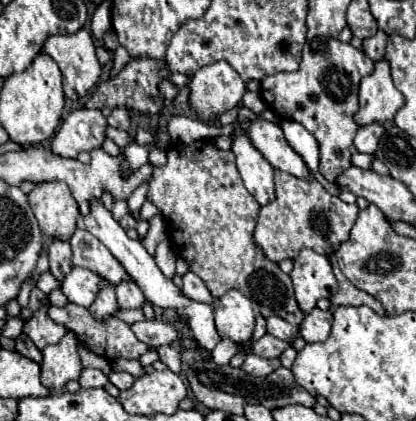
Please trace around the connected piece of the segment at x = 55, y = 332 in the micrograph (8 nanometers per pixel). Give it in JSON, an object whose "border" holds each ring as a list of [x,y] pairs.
{"border":[[[40,307],[32,319],[28,319],[24,323],[24,333],[36,343],[38,349],[44,349],[46,345],[58,343],[64,337],[64,331],[68,331],[66,327],[60,327],[58,323],[52,323],[52,319],[48,319],[48,307]]]}

